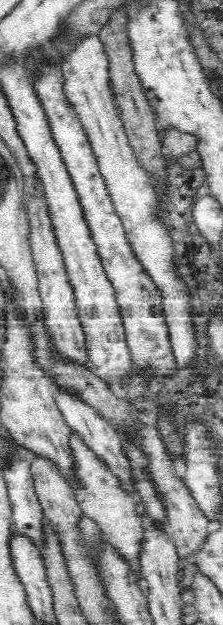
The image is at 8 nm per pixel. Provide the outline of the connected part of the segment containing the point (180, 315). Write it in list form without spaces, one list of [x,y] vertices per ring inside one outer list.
[[[99,37],[84,40],[60,68],[64,75],[64,92],[75,107],[80,122],[86,131],[99,171],[104,177],[107,193],[115,213],[123,224],[127,239],[136,258],[146,267],[154,283],[162,289],[165,316],[167,317],[176,364],[188,366],[194,348],[194,331],[188,297],[183,286],[171,270],[169,254],[172,244],[165,230],[157,220],[153,220],[154,188],[149,183],[144,168],[137,164],[133,148],[130,146],[120,111],[115,101],[110,78],[110,61]]]

